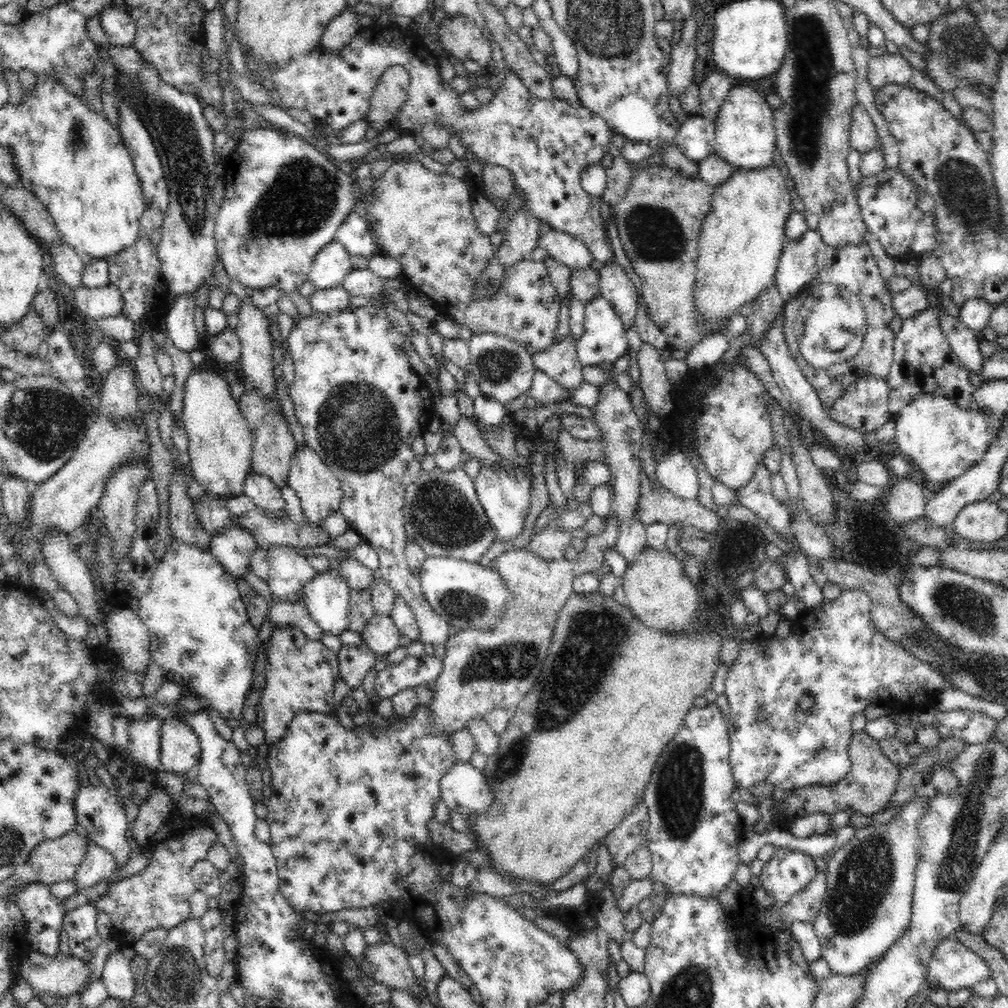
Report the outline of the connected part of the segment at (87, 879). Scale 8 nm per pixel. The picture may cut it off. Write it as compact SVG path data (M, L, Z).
M90 842L86 856L76 872L76 880L79 894L83 888L94 887L102 881L108 880L116 870L116 862L113 856L101 846Z

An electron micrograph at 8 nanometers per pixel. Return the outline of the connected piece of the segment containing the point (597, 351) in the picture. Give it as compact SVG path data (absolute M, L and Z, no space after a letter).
M602 295L595 296L589 303L585 303L584 332L577 340L576 353L578 353L578 361L584 367L598 367L601 362L614 362L628 349L628 341L626 338L626 325L620 319L612 304L608 303L608 299Z

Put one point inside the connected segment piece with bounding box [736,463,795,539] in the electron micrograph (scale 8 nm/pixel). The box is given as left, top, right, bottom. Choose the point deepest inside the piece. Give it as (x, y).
(757, 495)

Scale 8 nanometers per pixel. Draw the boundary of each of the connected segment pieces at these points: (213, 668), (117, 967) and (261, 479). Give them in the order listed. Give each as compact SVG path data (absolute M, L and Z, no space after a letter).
M168 538L168 548L159 560L149 589L139 598L137 615L148 627L151 638L150 656L164 671L180 674L197 694L208 698L210 706L224 719L242 716L244 700L254 676L256 654L261 648L259 630L250 622L248 611L237 587L237 580L224 569L216 557L199 546Z
M114 950L106 959L101 976L108 996L118 997L125 1001L131 999L134 995L134 986L136 986L132 976L130 960L123 956L121 950Z
M252 468L245 478L243 494L249 496L254 504L264 510L266 515L288 518L284 509L284 499L280 497L280 488L272 482L272 479L255 473Z

